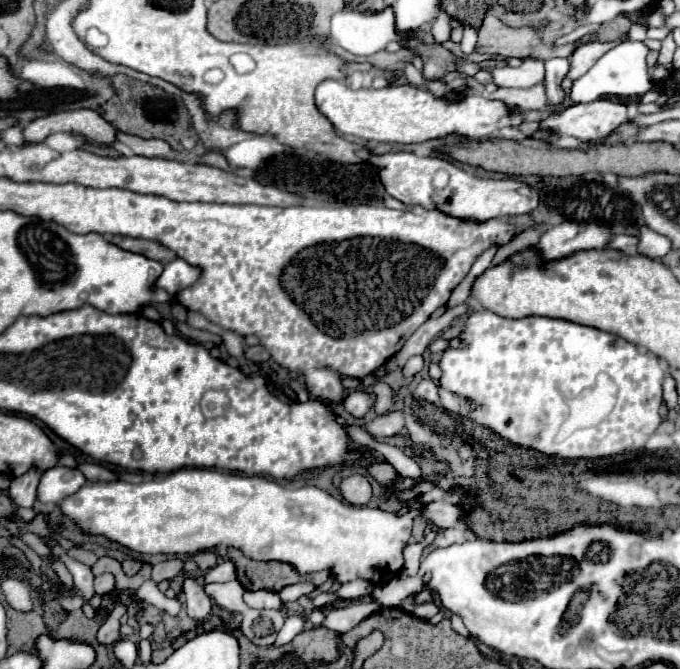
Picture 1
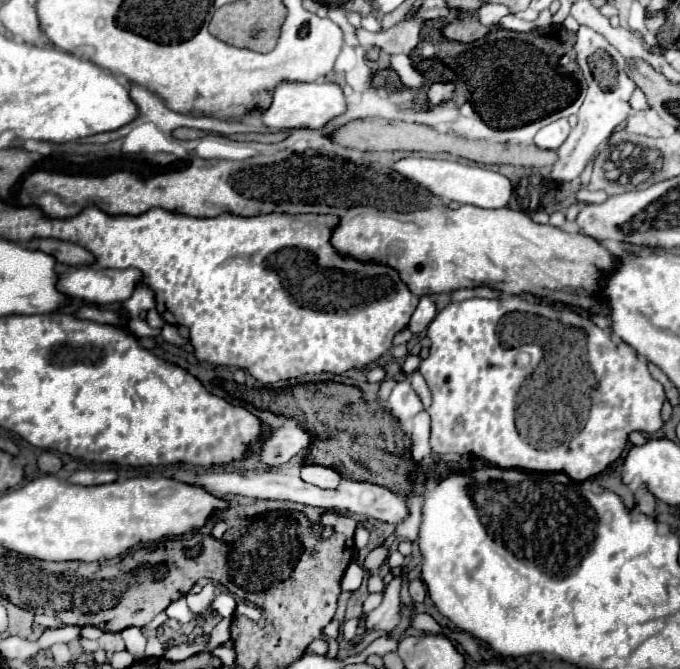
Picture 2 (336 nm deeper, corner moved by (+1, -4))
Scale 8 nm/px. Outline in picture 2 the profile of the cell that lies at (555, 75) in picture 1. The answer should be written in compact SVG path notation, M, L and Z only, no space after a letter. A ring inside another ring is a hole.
M558 119L554 123L548 123L546 127L542 127L536 137L534 137L534 143L542 149L558 149L564 139L568 137L570 133L570 125L568 125L568 119Z

